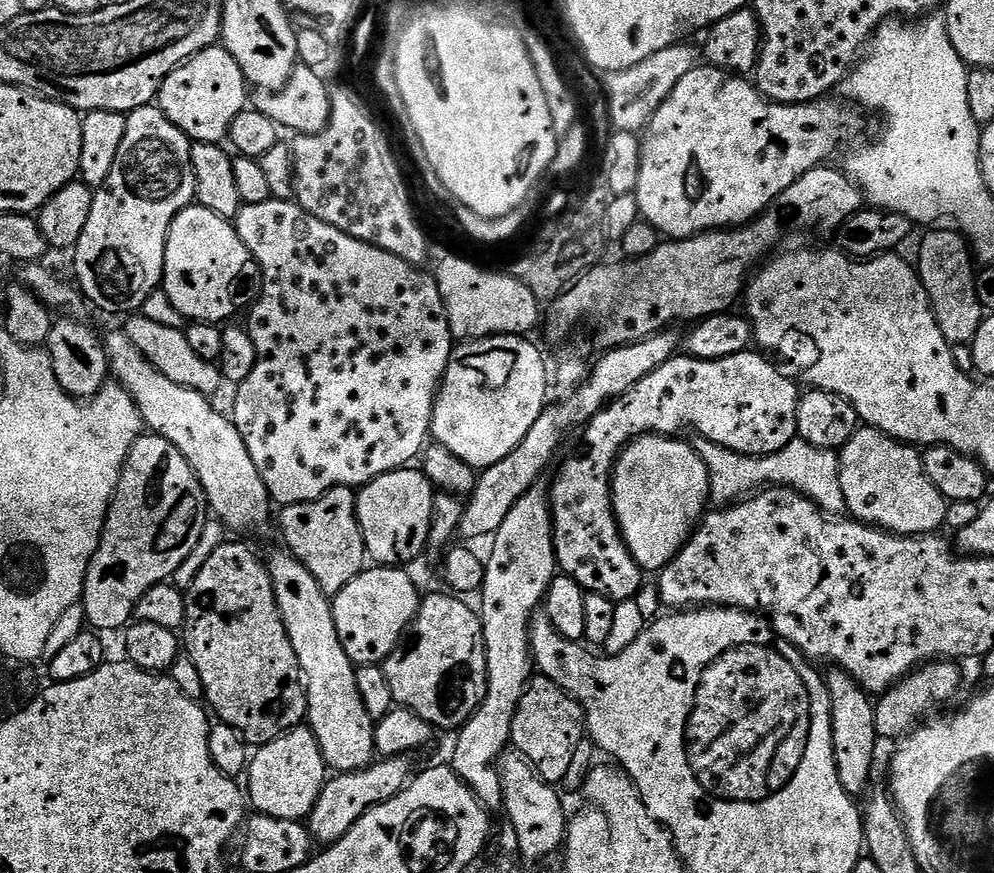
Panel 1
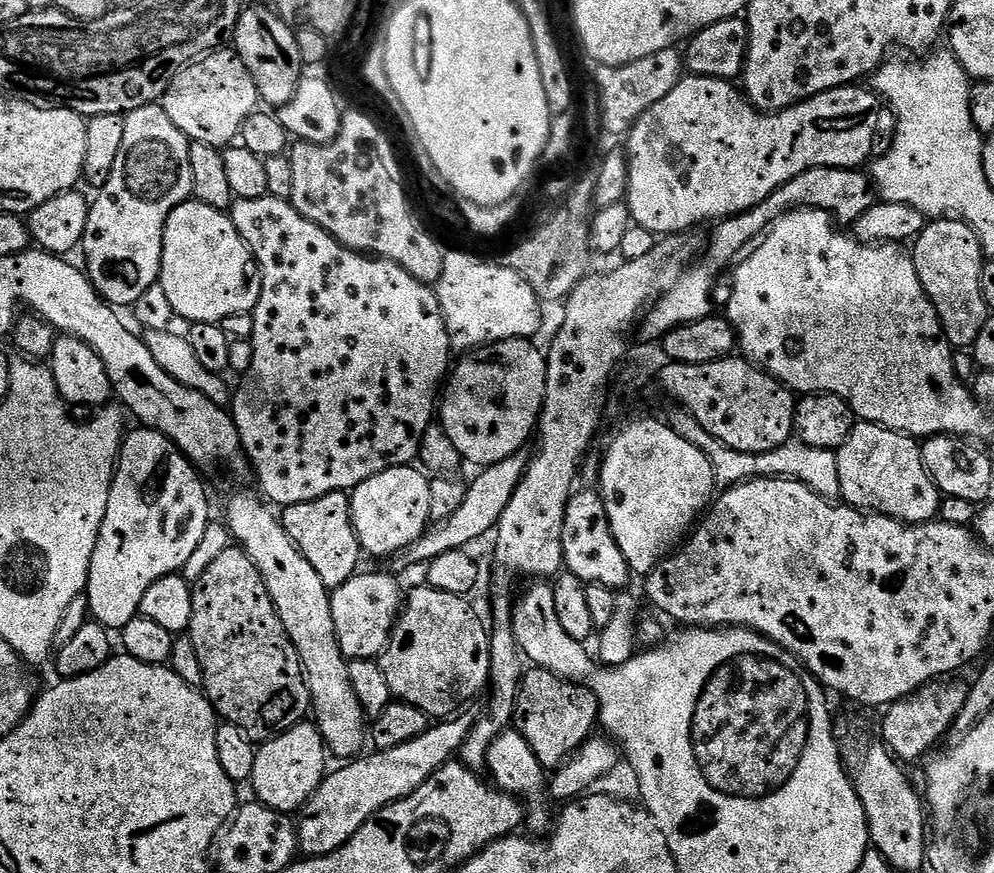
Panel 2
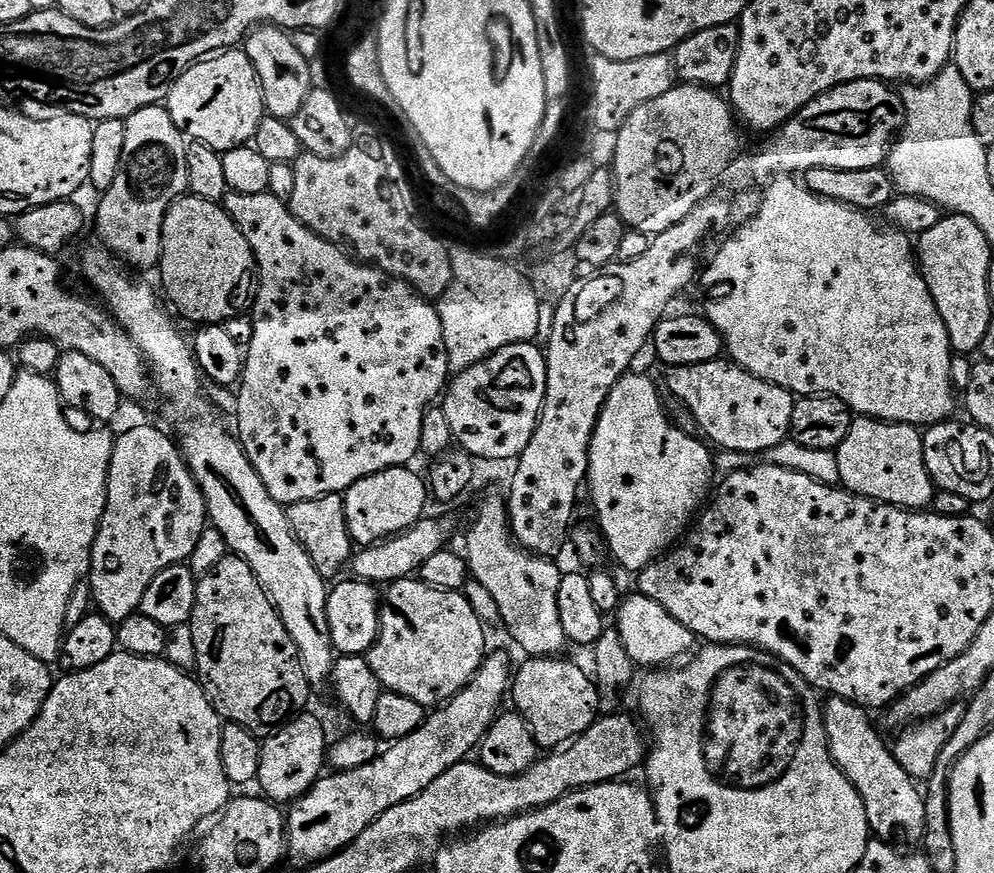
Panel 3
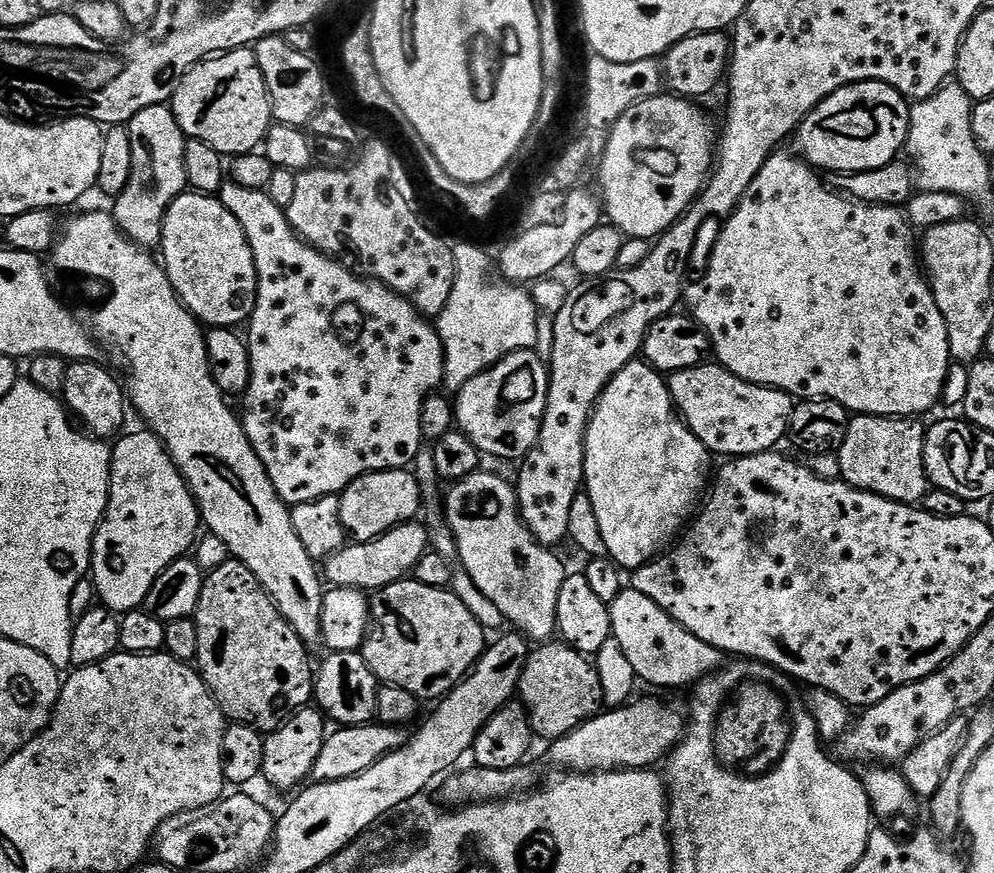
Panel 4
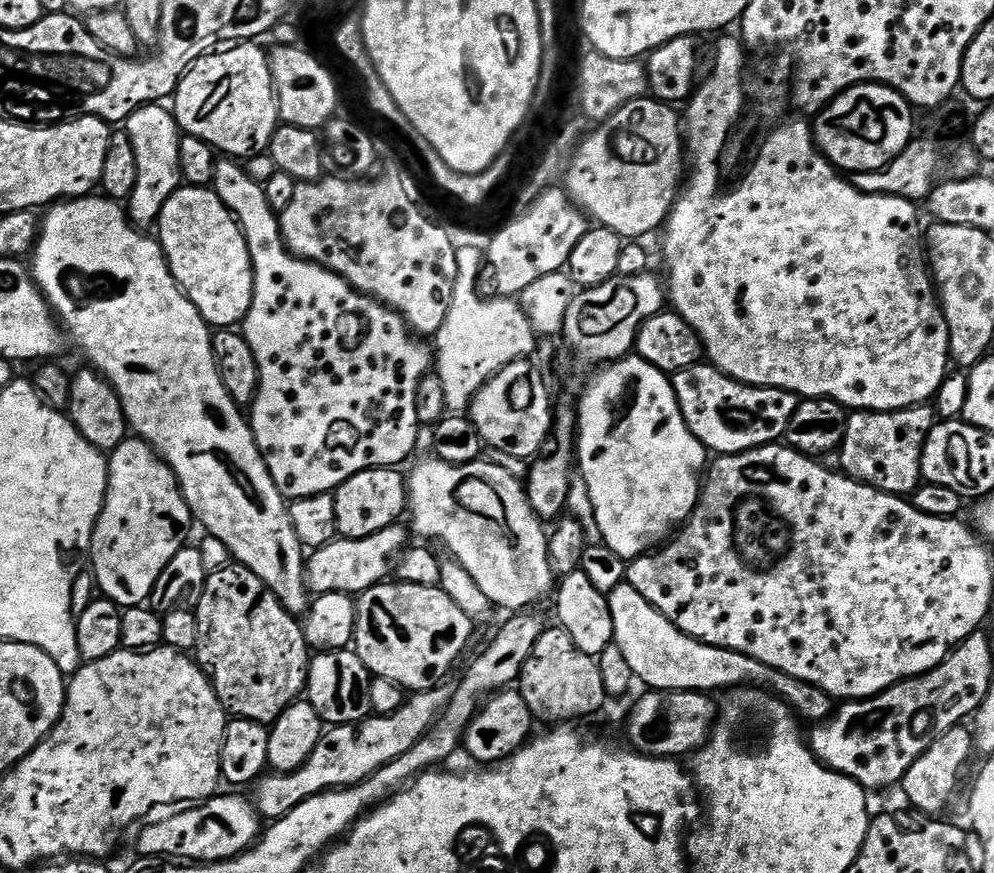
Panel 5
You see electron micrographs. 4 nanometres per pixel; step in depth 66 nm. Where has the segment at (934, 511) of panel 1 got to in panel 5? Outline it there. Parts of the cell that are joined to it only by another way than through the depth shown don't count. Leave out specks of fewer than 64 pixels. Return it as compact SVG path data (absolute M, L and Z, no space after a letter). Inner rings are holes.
M928 406L903 408L897 412L853 411L848 418L846 438L838 449L840 467L853 480L877 488L879 492L907 497L922 483L922 450L933 423L934 412Z

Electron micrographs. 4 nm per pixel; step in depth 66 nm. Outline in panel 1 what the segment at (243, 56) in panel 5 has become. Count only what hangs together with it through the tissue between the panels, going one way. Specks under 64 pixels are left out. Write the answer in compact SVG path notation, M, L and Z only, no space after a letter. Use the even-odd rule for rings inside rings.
M213 46L185 60L164 79L158 107L178 130L187 134L189 140L198 144L220 144L249 100L250 85L238 62L234 62L223 46Z

